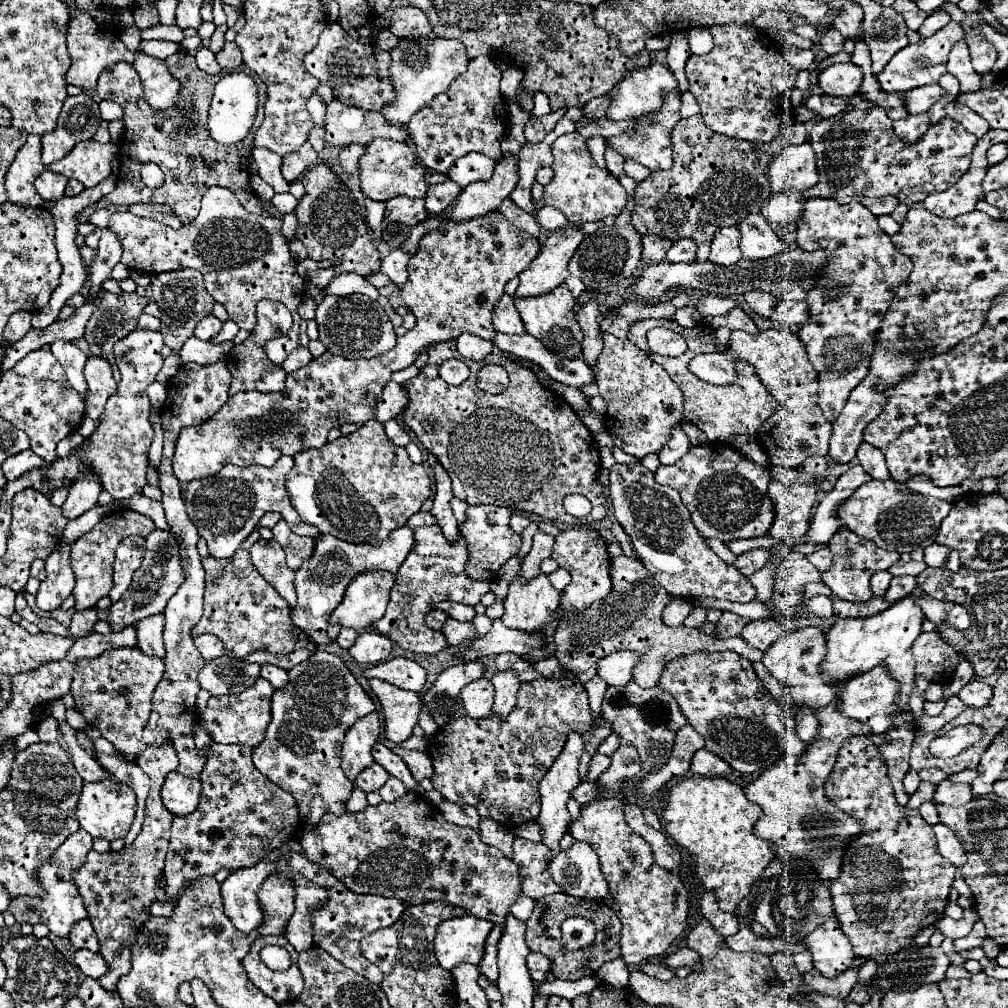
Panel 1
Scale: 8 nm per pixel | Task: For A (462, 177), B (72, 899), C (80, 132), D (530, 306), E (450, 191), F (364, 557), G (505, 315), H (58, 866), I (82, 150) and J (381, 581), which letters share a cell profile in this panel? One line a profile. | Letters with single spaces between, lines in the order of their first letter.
A
B H
C
D
E
F
G
I
J

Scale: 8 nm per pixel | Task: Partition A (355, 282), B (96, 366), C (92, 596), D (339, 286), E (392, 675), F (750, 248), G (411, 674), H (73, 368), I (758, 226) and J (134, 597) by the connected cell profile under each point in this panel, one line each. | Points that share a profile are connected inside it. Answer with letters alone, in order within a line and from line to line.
A D
B
C
E G
F I
H
J

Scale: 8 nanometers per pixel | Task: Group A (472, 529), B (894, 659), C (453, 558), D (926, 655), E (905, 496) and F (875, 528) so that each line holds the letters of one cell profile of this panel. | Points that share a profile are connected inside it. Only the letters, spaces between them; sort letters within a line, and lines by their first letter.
A
B
C
D
E F

